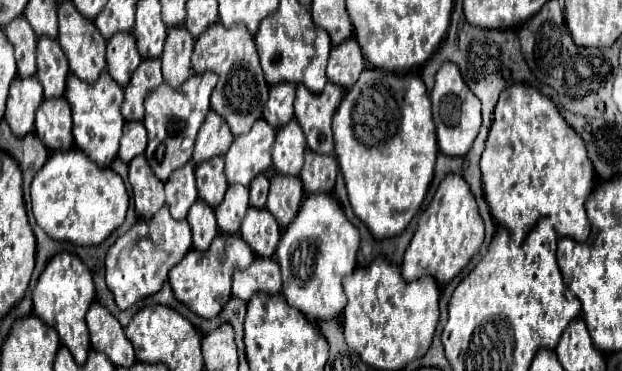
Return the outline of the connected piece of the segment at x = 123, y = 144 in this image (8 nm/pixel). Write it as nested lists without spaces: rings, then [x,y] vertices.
[[[126,122],[124,124],[124,134],[122,134],[122,140],[120,140],[118,158],[124,164],[128,164],[134,156],[144,154],[146,142],[148,142],[148,138],[146,138],[144,124],[142,122]]]

